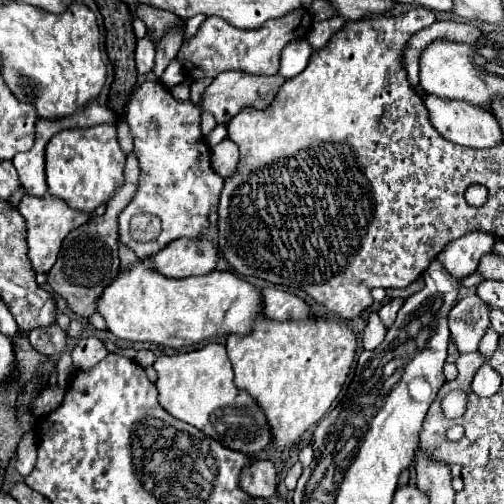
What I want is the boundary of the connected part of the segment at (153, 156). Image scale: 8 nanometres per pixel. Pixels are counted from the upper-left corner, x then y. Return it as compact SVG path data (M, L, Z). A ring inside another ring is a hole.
M144 82L140 84L132 98L126 112L126 122L132 132L134 140L134 154L140 166L140 178L138 178L138 190L132 198L132 202L118 214L120 224L120 240L136 252L138 258L150 258L164 246L168 246L176 238L198 238L208 228L208 214L218 208L218 198L224 186L224 180L214 174L210 166L210 148L204 142L204 136L200 134L200 108L196 108L192 102L180 102L176 100L168 88L160 86L162 82ZM146 218L150 222L148 234L138 234L136 220L142 222Z

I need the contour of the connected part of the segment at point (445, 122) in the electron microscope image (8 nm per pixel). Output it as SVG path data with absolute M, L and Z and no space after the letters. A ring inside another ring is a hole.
M424 94L422 102L426 104L426 110L428 110L432 126L450 142L456 142L456 144L462 144L462 146L470 146L470 148L490 148L490 146L496 146L502 140L500 126L496 122L496 118L486 108L468 104L464 100L438 98L434 94Z

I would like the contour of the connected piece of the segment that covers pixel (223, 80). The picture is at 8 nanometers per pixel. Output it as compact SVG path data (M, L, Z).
M226 70L222 74L218 74L212 84L206 88L204 98L202 98L202 110L212 112L216 122L224 124L230 118L234 118L240 110L244 108L256 108L256 110L264 110L266 106L270 106L270 102L276 98L278 90L282 88L282 84L288 78L282 78L280 74L274 76L254 76L242 70Z

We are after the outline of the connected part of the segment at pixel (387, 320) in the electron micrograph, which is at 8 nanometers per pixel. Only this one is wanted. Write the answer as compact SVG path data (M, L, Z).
M392 298L392 300L388 300L388 302L380 308L378 316L380 316L380 320L384 322L384 326L386 326L386 328L390 328L390 326L394 324L396 312L402 308L402 304L404 304L404 300L400 300L400 298Z

